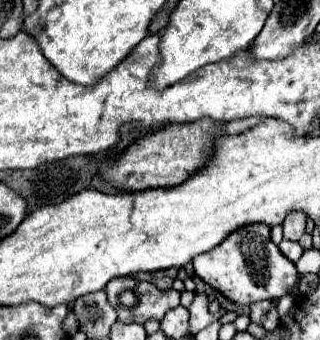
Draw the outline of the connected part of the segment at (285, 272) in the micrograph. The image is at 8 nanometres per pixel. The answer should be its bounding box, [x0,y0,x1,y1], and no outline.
[194,223,298,307]

